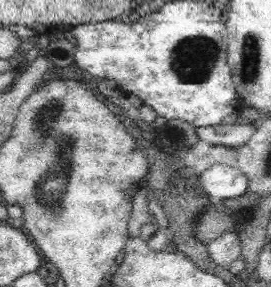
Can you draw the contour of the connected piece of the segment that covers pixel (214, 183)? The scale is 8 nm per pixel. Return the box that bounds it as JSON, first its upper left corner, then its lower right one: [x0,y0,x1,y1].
[199,165,248,200]

